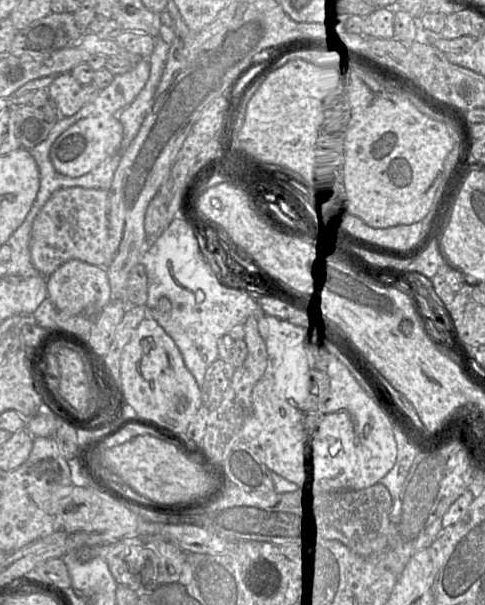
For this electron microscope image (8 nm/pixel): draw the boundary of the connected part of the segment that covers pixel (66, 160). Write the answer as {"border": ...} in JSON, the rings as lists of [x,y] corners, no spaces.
{"border":[[[100,113],[89,116],[71,125],[55,140],[50,149],[50,160],[59,174],[79,177],[89,173],[112,155],[121,155],[122,139],[123,125],[118,114]]]}

